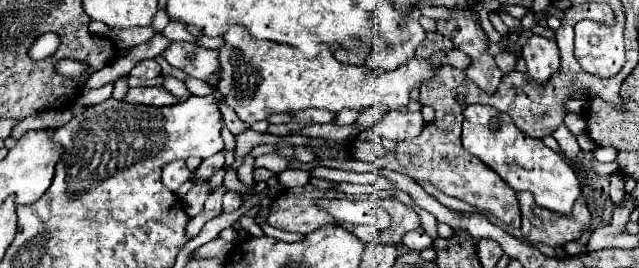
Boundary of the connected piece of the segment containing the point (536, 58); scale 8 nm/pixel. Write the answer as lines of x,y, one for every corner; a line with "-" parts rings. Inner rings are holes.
533,35
523,45
523,59
527,63
527,77
539,85
545,85
561,67
557,43
539,35

